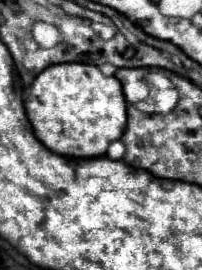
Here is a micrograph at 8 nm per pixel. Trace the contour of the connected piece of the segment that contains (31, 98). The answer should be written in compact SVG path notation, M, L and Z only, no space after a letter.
M64 62L42 70L26 94L26 116L32 122L36 138L52 152L72 158L104 156L110 142L120 140L126 128L126 98L116 76L104 76L94 64Z

